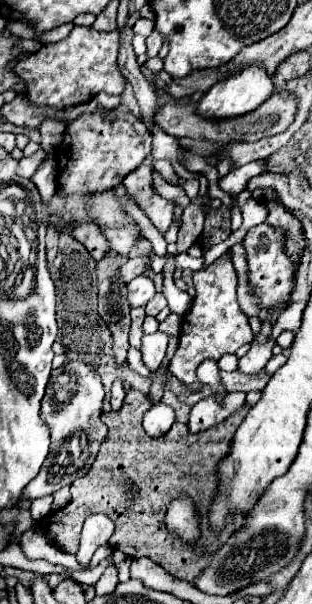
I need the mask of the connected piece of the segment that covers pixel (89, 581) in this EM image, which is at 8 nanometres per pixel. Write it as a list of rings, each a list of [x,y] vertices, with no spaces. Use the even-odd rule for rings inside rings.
[[[111,557],[103,559],[98,566],[93,569],[86,570],[67,570],[69,574],[71,574],[71,578],[73,580],[77,580],[77,582],[81,582],[81,584],[85,584],[85,586],[95,585],[95,583],[102,576],[102,573],[109,566],[114,566],[114,563]]]

